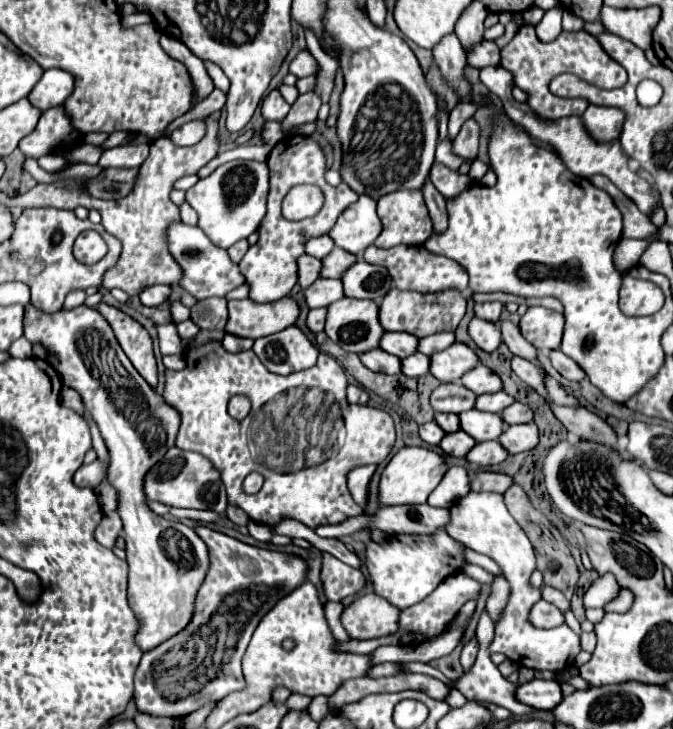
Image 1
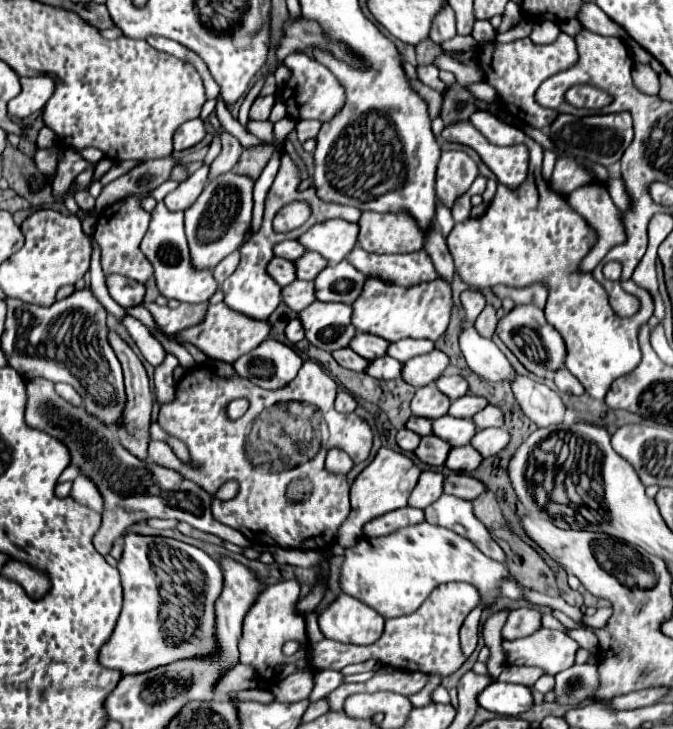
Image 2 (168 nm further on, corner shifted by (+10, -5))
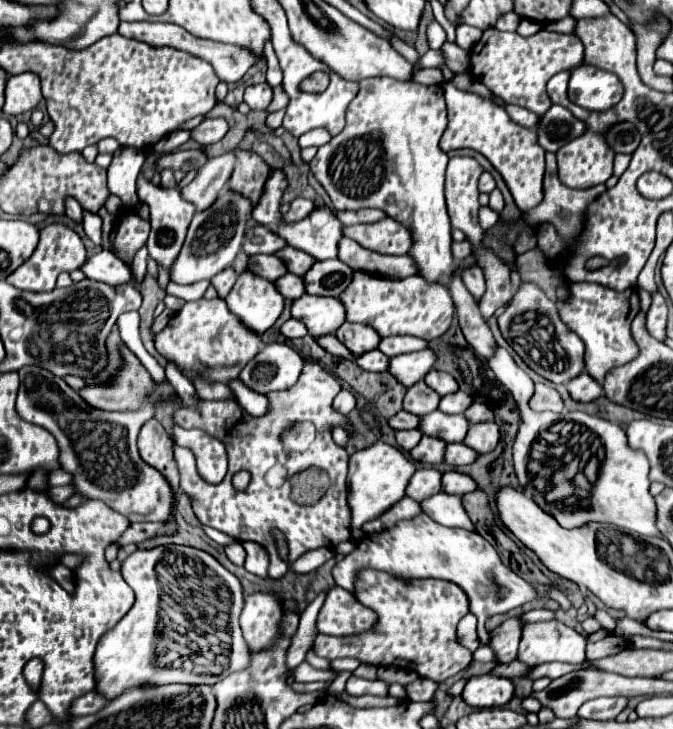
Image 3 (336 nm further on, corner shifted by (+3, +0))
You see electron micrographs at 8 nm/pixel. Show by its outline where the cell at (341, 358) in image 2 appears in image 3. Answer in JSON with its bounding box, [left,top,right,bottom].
[317,336,355,360]

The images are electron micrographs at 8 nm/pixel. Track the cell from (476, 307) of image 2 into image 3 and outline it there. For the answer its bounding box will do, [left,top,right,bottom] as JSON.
[463,266,485,300]

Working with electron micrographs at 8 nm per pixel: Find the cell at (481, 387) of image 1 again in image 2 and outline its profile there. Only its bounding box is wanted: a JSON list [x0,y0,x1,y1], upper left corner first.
[436,373,468,399]

